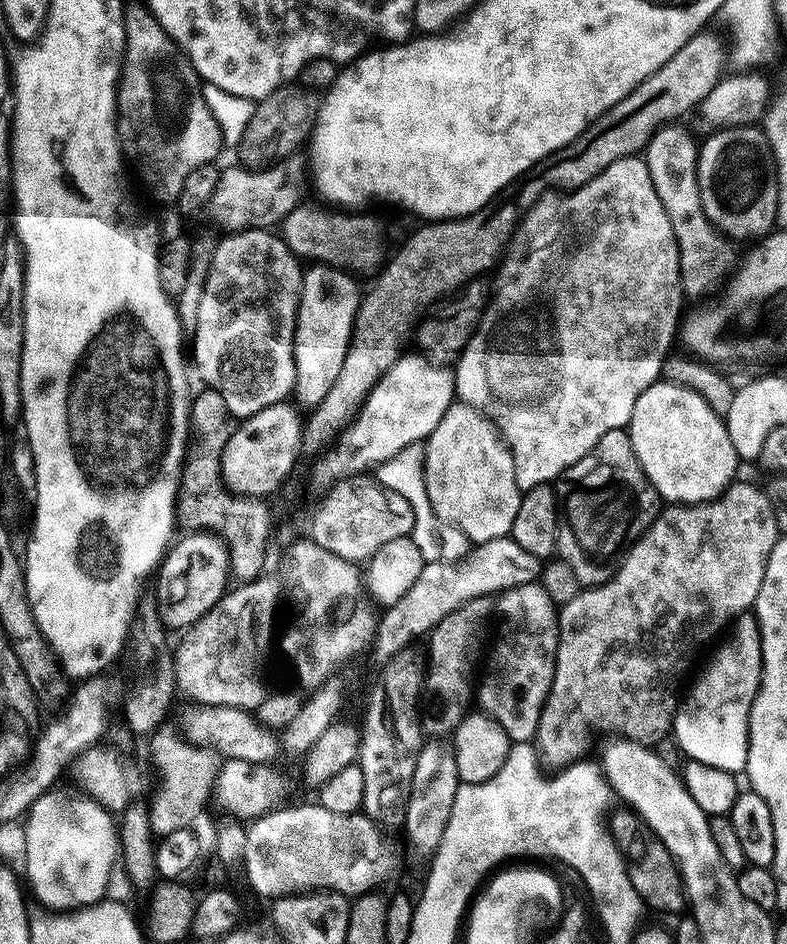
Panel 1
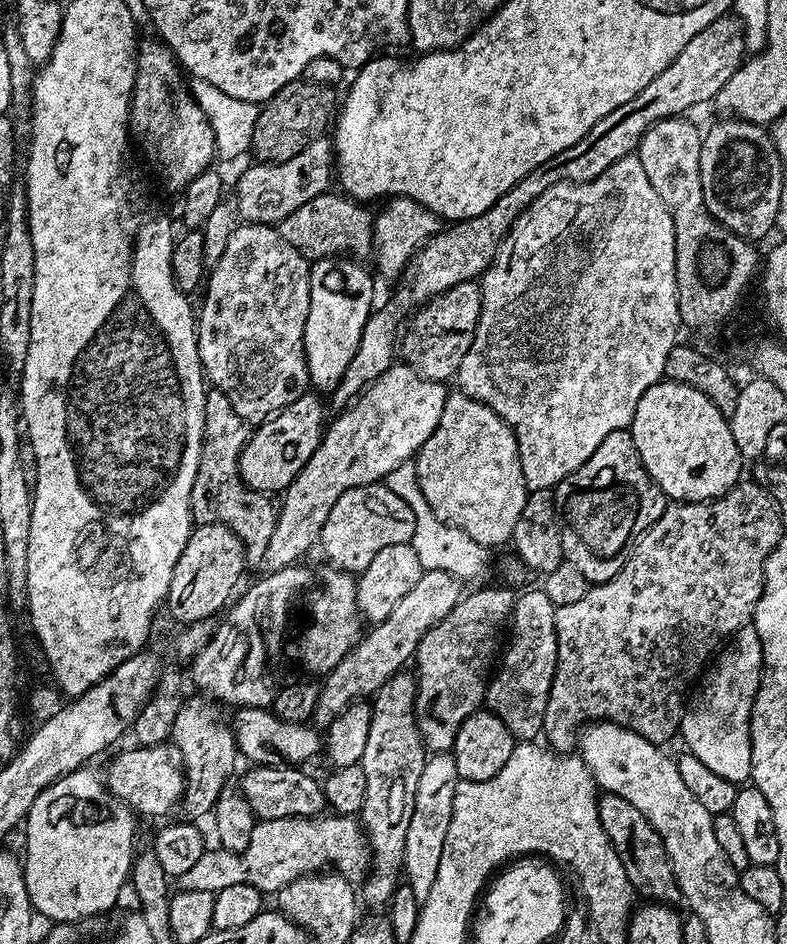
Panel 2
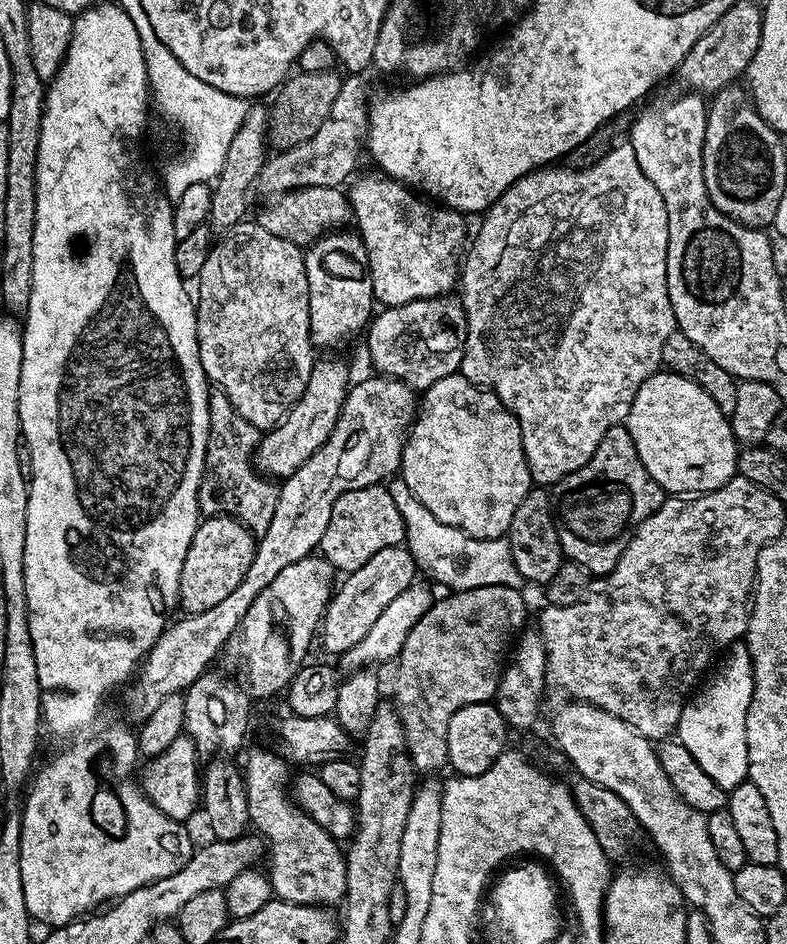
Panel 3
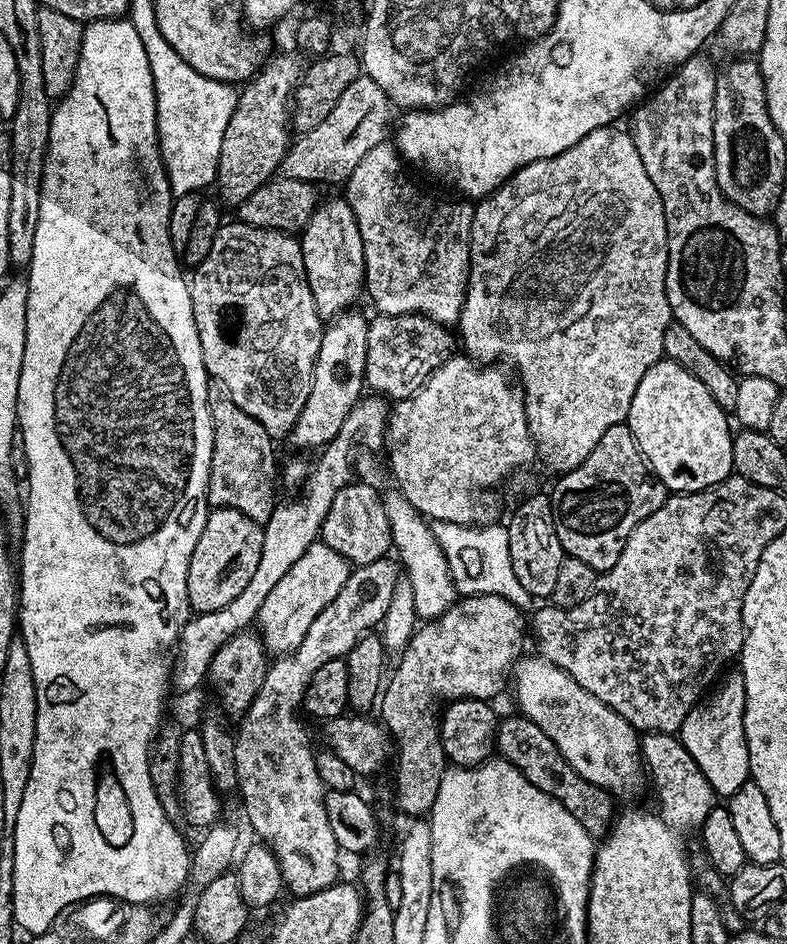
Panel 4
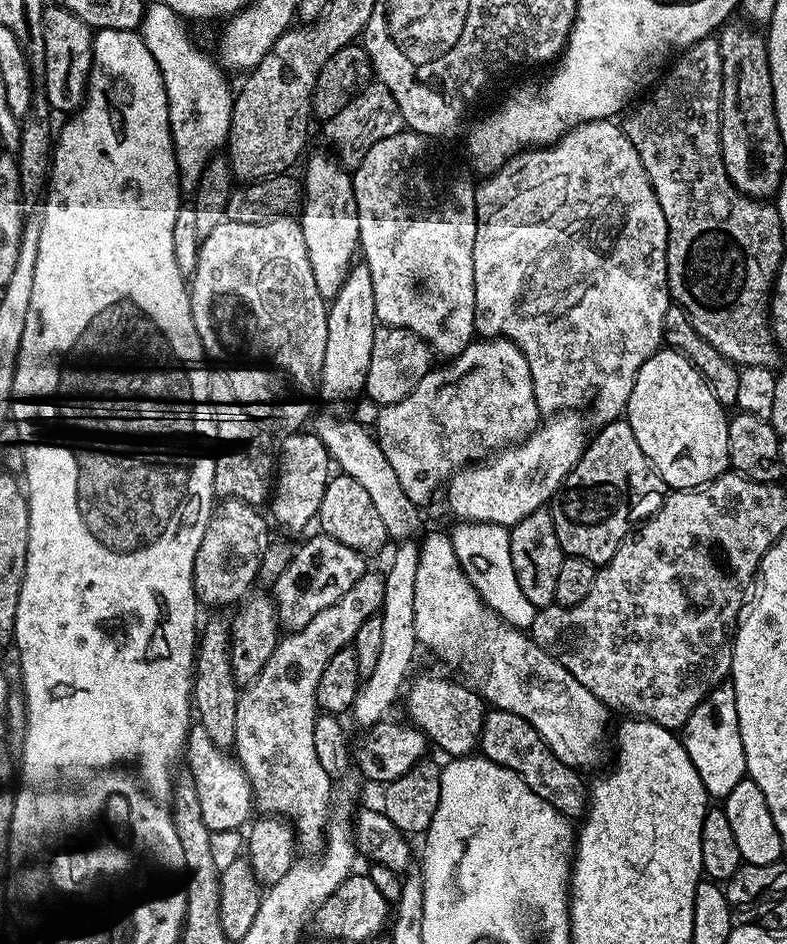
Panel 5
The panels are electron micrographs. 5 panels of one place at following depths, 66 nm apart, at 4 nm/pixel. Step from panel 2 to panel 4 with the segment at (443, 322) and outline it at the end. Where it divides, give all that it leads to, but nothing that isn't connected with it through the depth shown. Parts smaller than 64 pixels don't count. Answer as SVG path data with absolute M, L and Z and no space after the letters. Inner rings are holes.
M398 314L373 315L368 321L366 334L366 370L364 383L373 393L389 401L413 396L439 368L454 355L452 336L445 325L428 316Z

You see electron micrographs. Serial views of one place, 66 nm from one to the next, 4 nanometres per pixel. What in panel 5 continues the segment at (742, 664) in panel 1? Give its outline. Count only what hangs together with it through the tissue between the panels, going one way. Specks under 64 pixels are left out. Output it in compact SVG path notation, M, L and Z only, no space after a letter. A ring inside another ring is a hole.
M721 682L705 696L684 723L682 739L685 750L690 754L690 762L694 762L709 797L726 797L740 780L745 779L748 767L738 730L738 702L731 683Z

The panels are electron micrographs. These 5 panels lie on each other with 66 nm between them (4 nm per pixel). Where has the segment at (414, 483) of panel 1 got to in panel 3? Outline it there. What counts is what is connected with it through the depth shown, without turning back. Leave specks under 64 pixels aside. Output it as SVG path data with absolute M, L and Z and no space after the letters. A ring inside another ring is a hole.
M399 478L393 480L393 484L389 483L387 489L394 498L398 510L404 515L406 546L421 569L426 568L432 572L440 583L453 591L495 584L517 587L512 551L503 539L476 539L456 527L448 530L448 526L434 518L430 510L426 510L426 506L422 506L422 502L418 502L418 498L410 494L410 488L406 486L404 480Z

